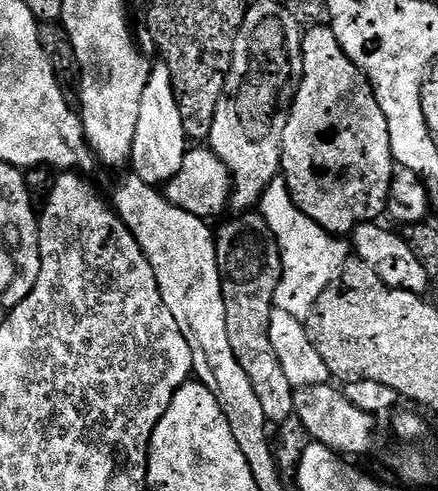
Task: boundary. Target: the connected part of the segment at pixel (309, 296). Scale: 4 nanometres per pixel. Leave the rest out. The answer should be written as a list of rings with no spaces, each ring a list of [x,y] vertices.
[[[283,182],[270,184],[261,197],[259,212],[281,248],[281,285],[275,290],[274,305],[305,321],[315,302],[319,302],[319,294],[333,284],[341,273],[341,267],[351,258],[350,241],[338,239],[320,228],[314,220],[304,219],[293,201],[293,195],[289,193],[289,187]]]

